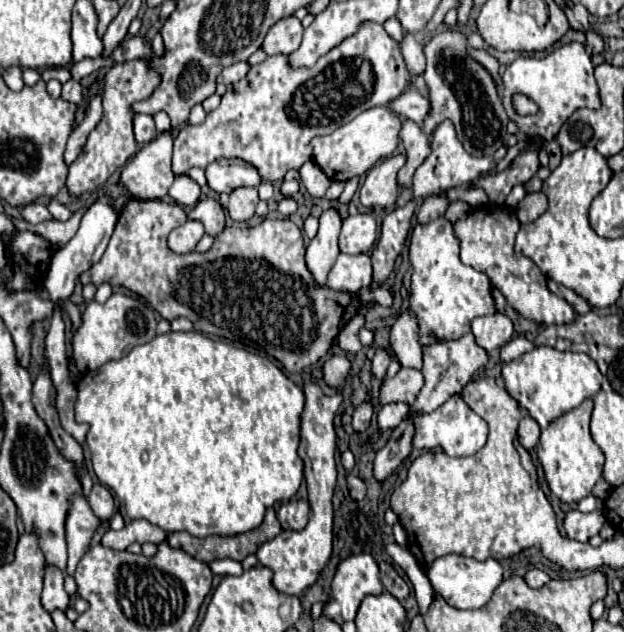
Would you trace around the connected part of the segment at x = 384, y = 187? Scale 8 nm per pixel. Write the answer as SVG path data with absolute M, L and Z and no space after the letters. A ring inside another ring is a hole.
M402 154L390 156L368 172L362 184L362 206L366 208L380 206L386 210L392 210L396 206L396 198L398 198L396 174L404 166L404 162L406 156Z

